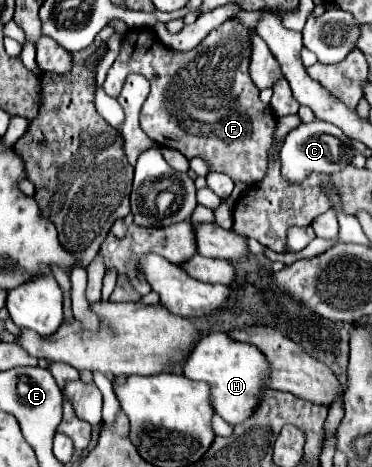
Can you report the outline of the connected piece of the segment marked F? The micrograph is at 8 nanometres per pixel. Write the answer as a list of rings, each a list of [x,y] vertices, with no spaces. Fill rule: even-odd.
[[[226,20],[216,30],[212,30],[194,50],[178,52],[166,48],[152,28],[134,28],[126,34],[120,56],[110,68],[110,96],[116,98],[122,90],[122,84],[130,72],[142,74],[150,82],[150,94],[140,112],[142,130],[160,146],[174,148],[186,158],[200,156],[206,160],[210,172],[224,172],[234,182],[258,184],[268,170],[268,152],[274,144],[276,116],[272,116],[270,104],[260,100],[260,90],[248,74],[250,64],[250,34],[252,30],[244,28],[236,20]]]

